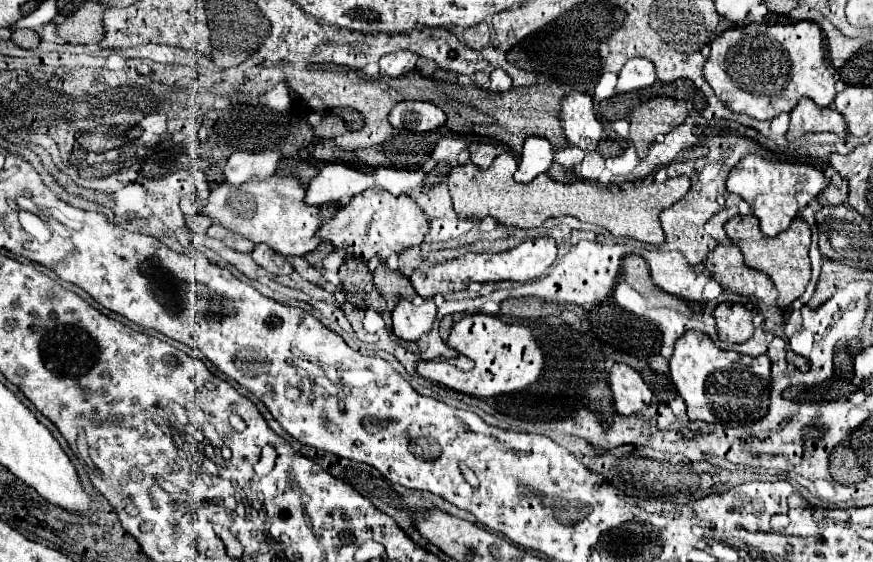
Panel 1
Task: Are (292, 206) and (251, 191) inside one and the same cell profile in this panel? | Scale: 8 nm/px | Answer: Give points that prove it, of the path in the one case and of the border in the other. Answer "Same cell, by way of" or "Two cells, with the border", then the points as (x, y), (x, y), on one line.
Same cell, by way of (272, 198)

